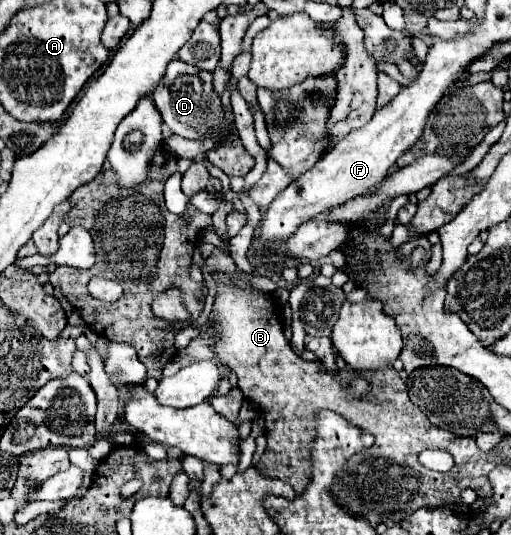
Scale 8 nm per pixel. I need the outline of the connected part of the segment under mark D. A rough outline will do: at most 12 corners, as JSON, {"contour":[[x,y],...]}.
{"contour":[[178,58],[152,98],[172,134],[200,140],[224,118],[212,74]]}

